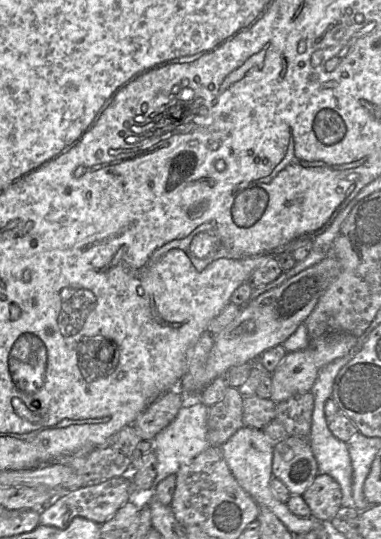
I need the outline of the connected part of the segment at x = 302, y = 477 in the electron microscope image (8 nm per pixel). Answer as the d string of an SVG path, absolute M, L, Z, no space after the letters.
M288 437L273 450L273 477L288 488L291 495L303 497L318 475L318 465L310 443L298 437Z

